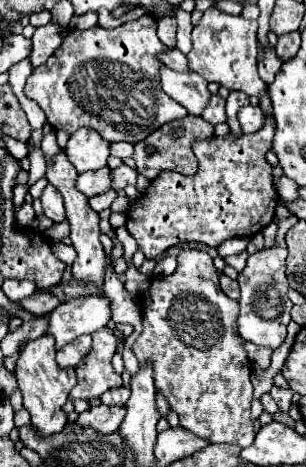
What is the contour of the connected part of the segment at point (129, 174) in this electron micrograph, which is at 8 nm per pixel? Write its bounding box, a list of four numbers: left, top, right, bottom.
[111,165,137,191]

